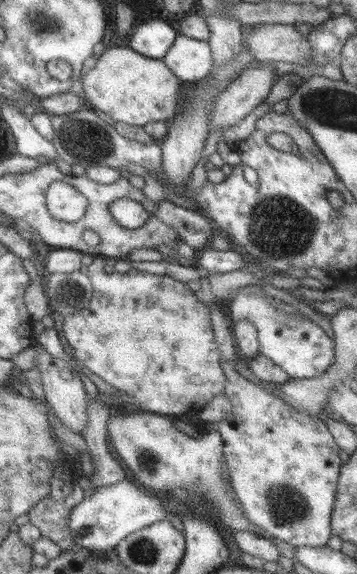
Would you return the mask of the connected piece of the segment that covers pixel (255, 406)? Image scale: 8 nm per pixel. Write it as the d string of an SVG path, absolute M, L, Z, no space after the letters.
M222 359L225 371L224 394L231 400L233 411L217 422L223 441L224 457L229 470L231 485L237 499L244 507L248 520L293 546L325 546L331 535L331 512L336 500L340 474L340 448L329 432L327 423L287 405L276 393L254 385L240 375L233 361Z

